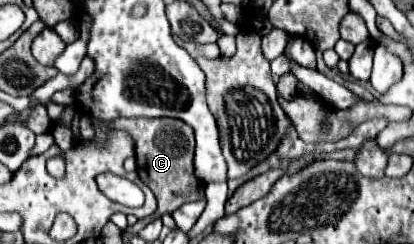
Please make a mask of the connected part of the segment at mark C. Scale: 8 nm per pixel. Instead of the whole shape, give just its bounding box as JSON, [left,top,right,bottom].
[110,118,204,218]

